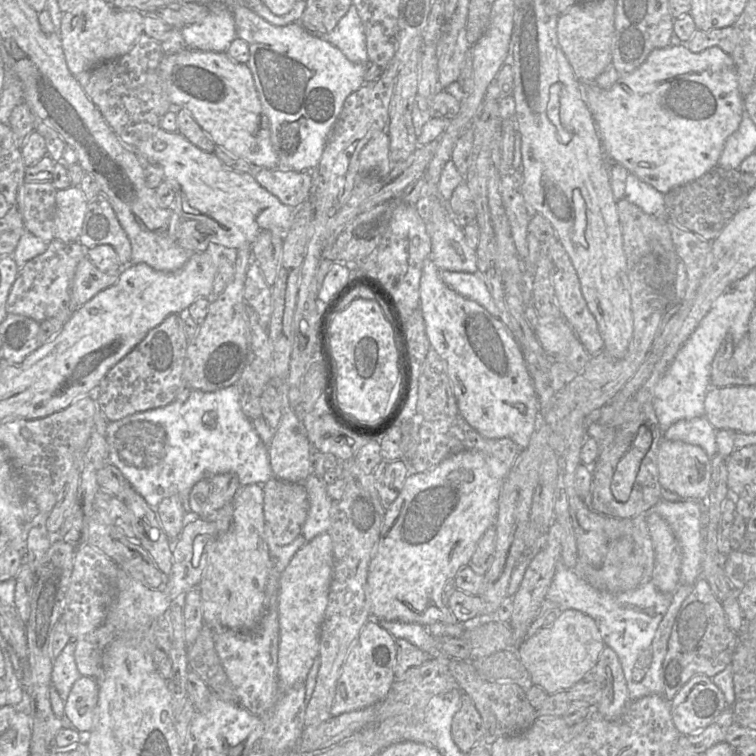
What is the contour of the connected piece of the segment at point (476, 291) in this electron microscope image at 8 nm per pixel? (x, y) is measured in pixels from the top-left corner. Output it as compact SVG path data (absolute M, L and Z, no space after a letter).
M439 270L442 281L464 298L475 301L492 316L499 317L499 311L485 282L477 273L451 272Z

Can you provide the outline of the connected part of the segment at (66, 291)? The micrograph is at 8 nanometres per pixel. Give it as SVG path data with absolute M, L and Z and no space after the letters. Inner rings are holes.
M52 239L46 250L27 261L19 268L17 277L6 301L7 314L18 314L38 323L56 318L66 322L73 311L70 304L70 290L78 263L86 256L86 249L78 241L63 242Z

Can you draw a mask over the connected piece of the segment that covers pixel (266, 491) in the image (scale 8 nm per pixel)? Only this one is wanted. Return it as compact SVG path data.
M271 478L262 485L263 516L279 546L291 543L301 532L309 510L304 483Z

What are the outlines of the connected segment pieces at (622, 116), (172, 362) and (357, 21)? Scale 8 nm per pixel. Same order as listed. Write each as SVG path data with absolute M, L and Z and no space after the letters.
M681 45L655 49L632 73L620 75L611 88L601 89L593 83L583 85L583 93L604 154L662 194L693 182L718 166L726 140L738 129L744 115L735 63L717 46L699 53Z
M171 314L110 368L91 395L96 400L96 408L107 422L163 407L176 400L188 343L182 317L179 314Z
M355 5L349 7L331 32L320 37L337 47L349 61L368 65L364 27Z

